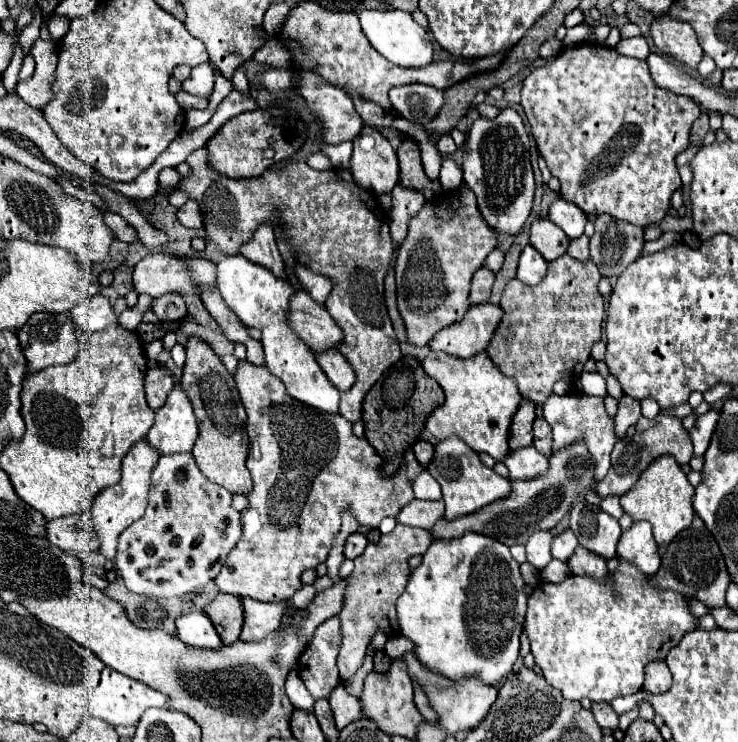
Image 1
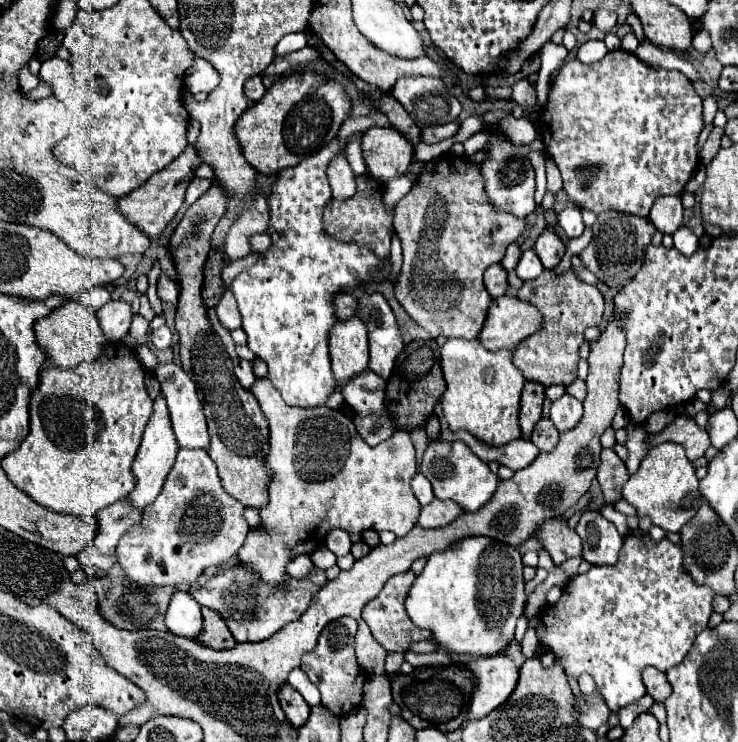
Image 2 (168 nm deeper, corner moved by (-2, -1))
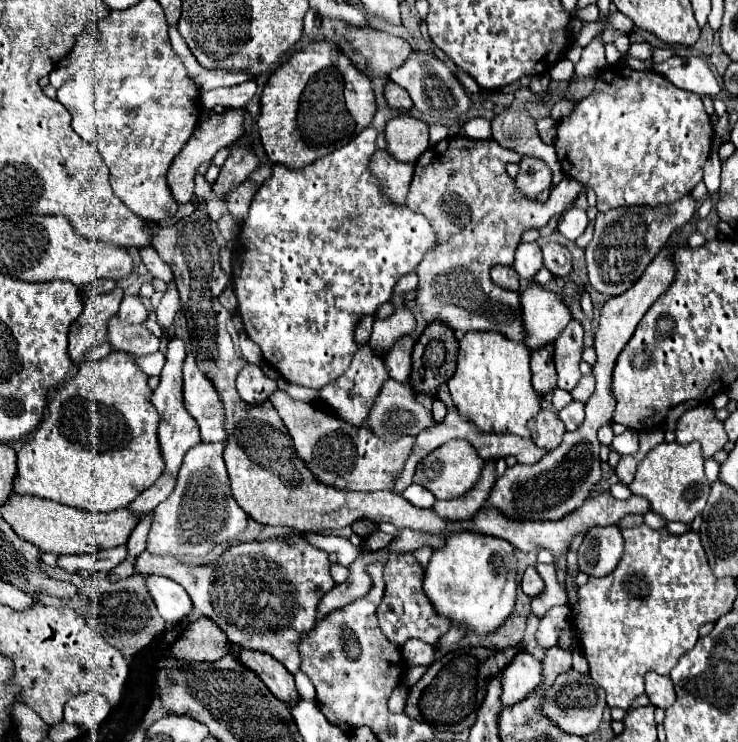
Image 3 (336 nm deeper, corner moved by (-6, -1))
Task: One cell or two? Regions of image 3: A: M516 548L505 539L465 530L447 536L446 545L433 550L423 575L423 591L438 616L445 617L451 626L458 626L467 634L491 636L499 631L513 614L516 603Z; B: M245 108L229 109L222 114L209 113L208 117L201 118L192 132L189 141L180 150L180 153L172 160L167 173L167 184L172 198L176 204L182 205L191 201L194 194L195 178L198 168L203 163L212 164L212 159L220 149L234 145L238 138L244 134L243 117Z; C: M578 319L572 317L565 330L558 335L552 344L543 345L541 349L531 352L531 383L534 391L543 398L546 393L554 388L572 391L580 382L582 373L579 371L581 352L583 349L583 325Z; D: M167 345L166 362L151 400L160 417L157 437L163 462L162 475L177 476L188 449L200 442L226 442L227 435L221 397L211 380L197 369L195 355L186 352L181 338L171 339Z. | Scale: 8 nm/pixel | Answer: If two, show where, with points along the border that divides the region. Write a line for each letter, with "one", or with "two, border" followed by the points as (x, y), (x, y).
A: one
B: one
C: two, border (551, 344), (551, 357), (556, 374), (557, 387)
D: two, border (187, 353), (181, 369), (182, 402), (183, 407), (198, 427), (201, 441)

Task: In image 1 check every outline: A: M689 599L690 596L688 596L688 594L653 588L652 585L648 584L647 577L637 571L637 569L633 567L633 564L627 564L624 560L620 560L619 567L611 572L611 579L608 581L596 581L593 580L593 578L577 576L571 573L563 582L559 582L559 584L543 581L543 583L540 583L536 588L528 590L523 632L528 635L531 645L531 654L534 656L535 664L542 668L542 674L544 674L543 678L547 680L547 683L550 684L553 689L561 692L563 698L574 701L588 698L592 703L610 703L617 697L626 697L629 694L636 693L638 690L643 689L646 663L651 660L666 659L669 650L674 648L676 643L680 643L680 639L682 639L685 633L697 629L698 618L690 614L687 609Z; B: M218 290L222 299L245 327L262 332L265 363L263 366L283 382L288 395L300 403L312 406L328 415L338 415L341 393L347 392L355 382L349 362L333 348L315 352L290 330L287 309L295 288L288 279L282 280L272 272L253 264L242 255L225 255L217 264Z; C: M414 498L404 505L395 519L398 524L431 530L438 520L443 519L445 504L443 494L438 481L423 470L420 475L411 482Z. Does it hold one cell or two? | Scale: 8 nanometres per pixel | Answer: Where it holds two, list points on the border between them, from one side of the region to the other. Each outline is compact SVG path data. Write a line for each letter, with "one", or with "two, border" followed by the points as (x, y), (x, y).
A: one
B: two, border (315, 353), (314, 356), (317, 364), (340, 393)
C: two, border (414, 497), (428, 499), (442, 501)

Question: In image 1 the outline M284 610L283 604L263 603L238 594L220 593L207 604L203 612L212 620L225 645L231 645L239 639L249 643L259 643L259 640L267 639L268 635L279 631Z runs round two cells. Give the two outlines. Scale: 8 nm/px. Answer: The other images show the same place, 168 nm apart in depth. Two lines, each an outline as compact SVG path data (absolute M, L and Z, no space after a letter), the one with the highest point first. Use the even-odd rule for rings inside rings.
M220 593L203 610L212 620L225 645L239 640L244 625L243 597Z
M243 597L244 625L239 639L243 642L259 643L274 631L279 631L285 605L263 603Z

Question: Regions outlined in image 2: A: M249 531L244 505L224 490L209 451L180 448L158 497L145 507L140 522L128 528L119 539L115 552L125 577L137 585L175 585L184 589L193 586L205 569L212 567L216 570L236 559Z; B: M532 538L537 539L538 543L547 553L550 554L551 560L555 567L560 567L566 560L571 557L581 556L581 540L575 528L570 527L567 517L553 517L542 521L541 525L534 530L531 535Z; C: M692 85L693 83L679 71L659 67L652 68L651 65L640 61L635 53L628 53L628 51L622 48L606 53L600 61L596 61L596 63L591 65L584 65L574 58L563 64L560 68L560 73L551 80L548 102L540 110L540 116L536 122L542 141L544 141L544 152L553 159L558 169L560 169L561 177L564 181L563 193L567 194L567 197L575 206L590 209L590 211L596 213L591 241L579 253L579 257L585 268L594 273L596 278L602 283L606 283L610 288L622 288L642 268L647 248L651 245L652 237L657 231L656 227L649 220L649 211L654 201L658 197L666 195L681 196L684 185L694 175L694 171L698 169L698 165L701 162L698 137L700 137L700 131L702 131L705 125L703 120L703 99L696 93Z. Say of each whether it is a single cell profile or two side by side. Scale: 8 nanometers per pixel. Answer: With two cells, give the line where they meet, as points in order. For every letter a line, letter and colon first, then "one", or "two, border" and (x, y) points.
A: one
B: one
C: two, border (596, 216), (603, 210), (614, 209), (648, 218)

